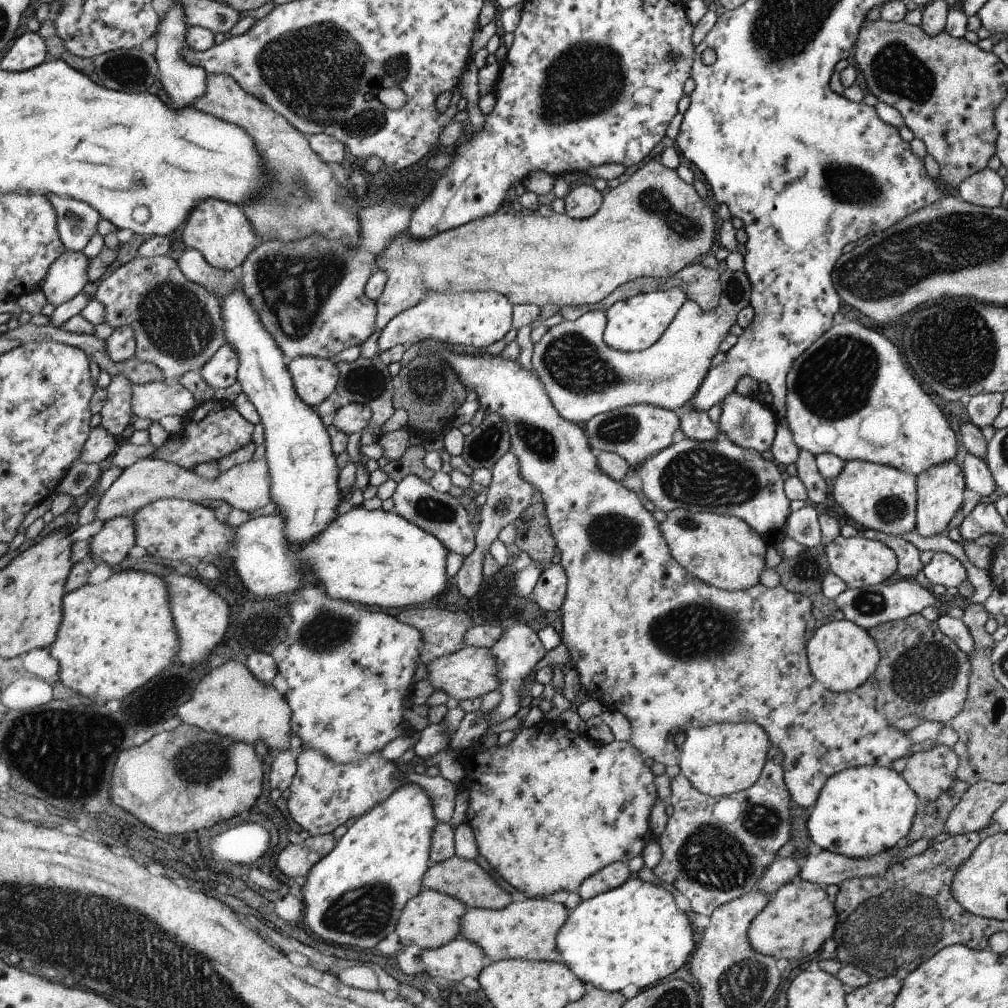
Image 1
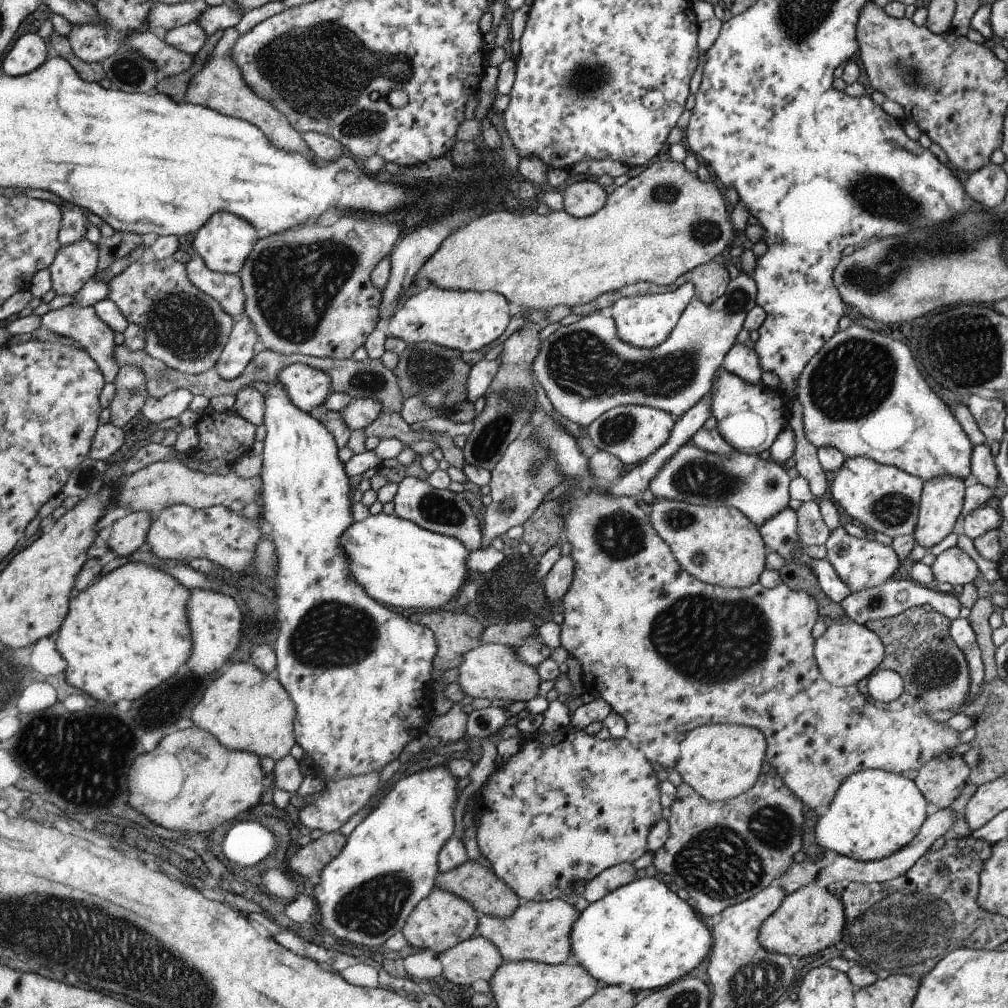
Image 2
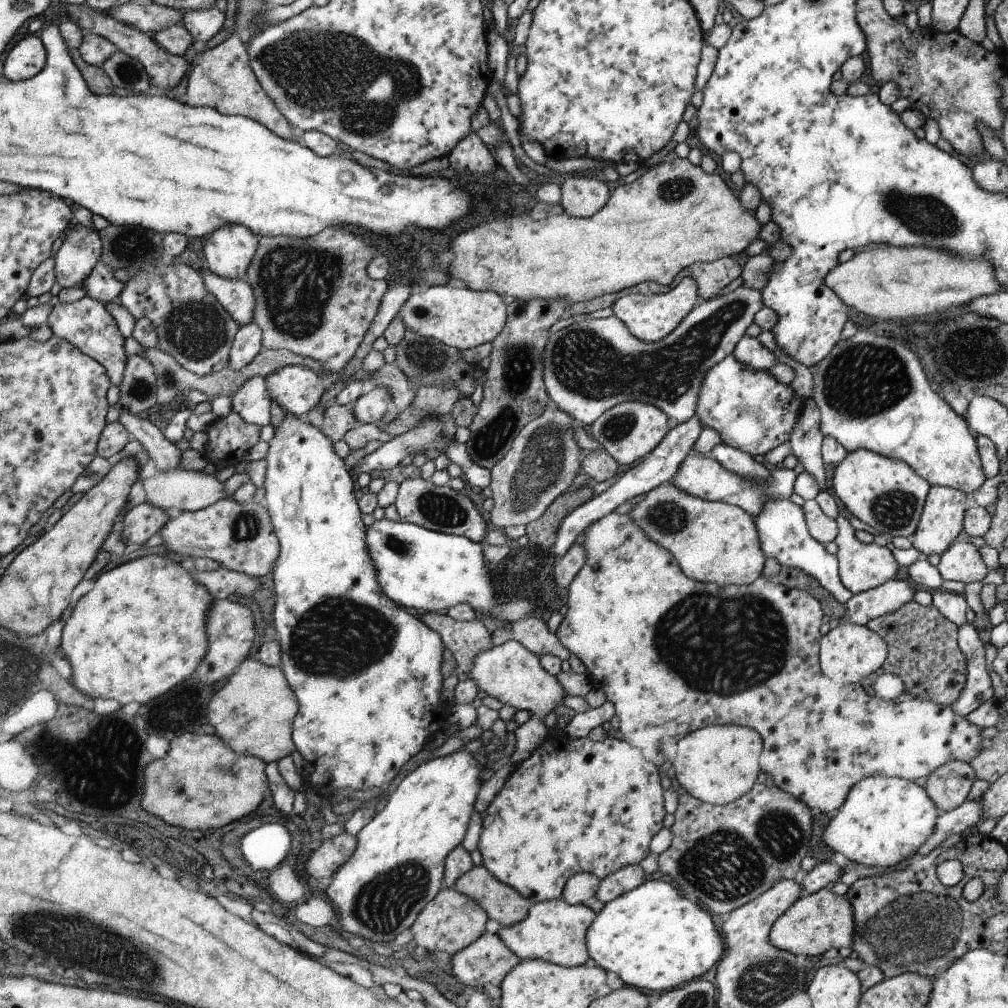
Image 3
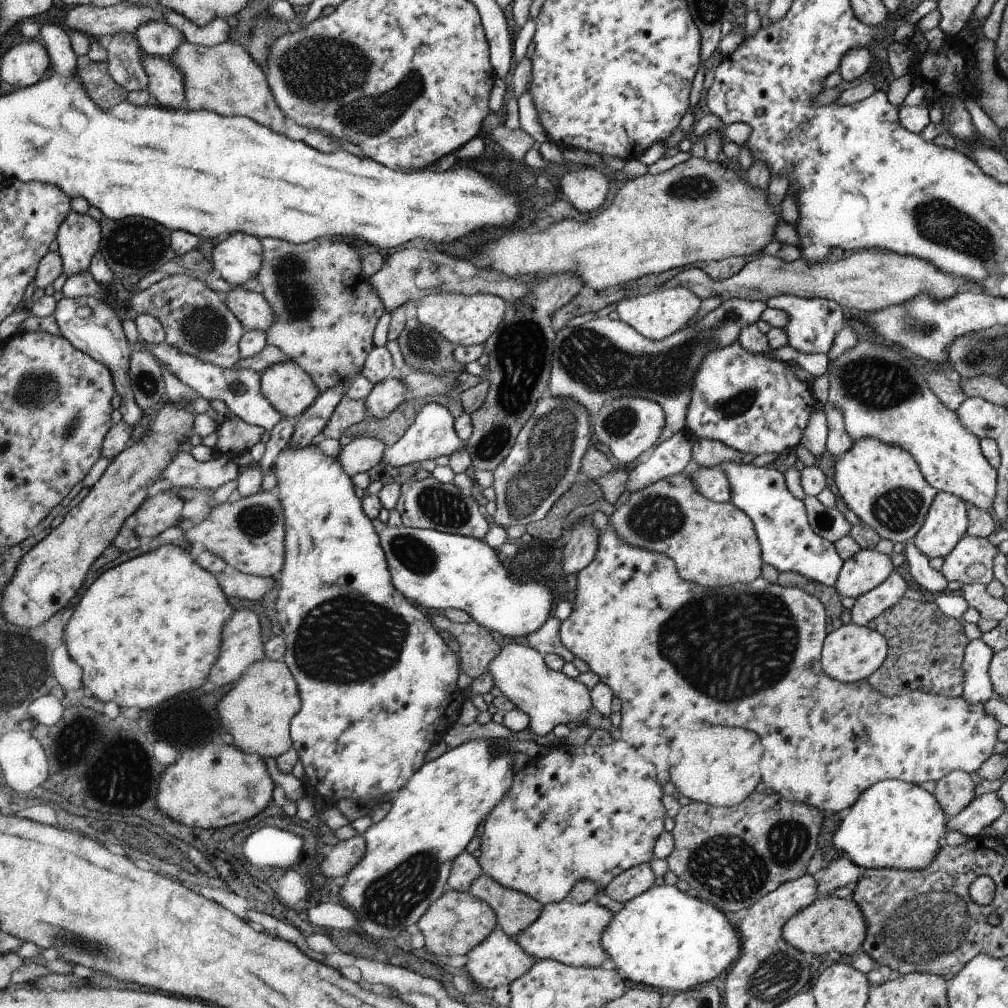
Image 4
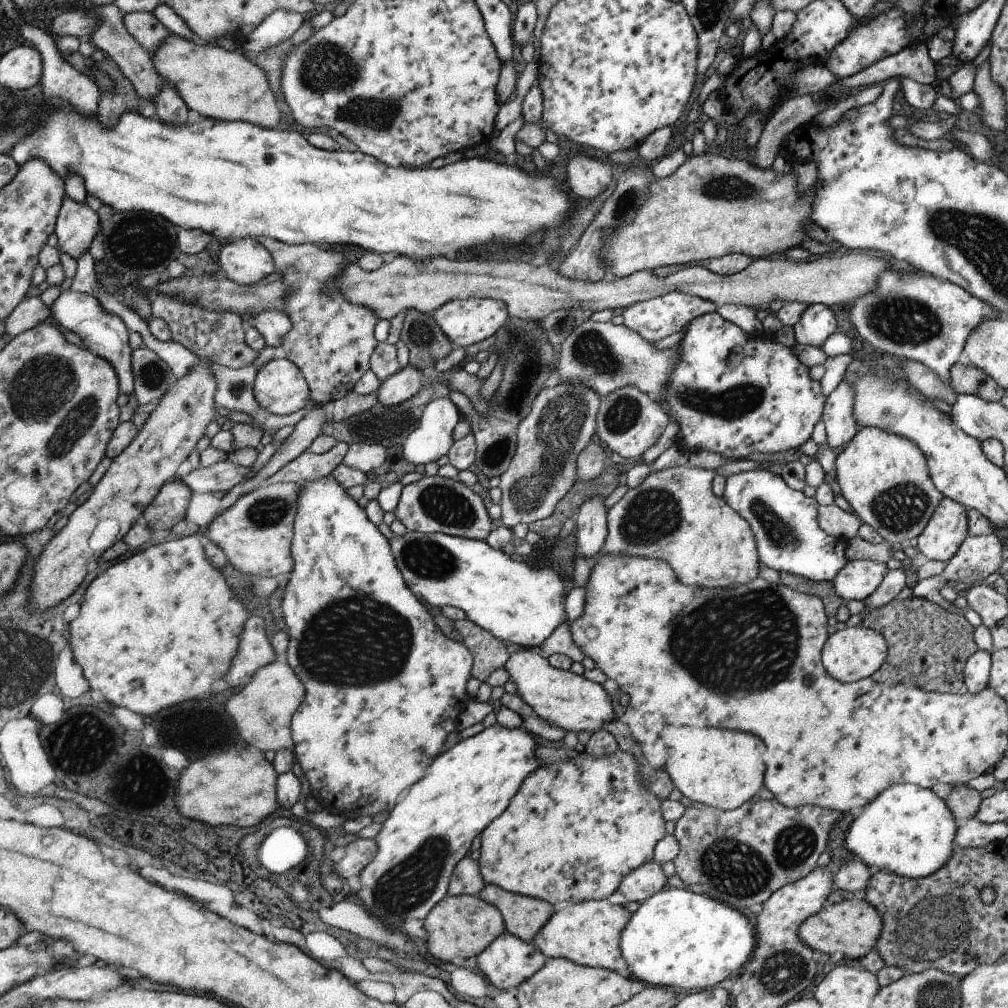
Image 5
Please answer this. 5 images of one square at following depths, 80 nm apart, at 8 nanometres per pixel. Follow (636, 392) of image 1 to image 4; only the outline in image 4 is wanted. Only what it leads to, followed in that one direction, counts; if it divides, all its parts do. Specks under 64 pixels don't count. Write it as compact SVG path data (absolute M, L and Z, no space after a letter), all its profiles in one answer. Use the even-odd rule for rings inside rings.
M730 298L702 318L694 328L683 326L678 332L660 341L643 338L622 320L597 318L580 326L556 332L552 342L552 363L548 394L556 398L570 398L584 406L593 419L602 406L616 398L646 398L663 408L666 414L664 434L658 444L674 436L686 426L686 414L692 402L692 380L695 369L702 366L706 354L726 348L736 342L744 326L760 320L766 302Z

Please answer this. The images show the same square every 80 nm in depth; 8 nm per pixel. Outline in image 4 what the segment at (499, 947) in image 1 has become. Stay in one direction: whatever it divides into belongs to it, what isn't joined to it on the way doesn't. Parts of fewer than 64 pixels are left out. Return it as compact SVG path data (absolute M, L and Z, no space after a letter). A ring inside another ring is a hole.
M569 900L554 902L546 904L538 921L514 936L514 942L536 960L558 960L568 966L585 968L607 966L610 956L602 950L601 939L612 918L614 913L594 900L584 904Z

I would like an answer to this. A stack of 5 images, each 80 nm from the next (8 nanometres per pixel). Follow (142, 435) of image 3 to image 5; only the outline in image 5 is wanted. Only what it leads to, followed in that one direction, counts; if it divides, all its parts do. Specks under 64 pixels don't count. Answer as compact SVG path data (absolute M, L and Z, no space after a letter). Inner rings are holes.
M72 290L62 292L60 297L54 300L51 314L66 330L74 332L81 338L86 350L92 350L92 354L97 354L100 358L104 358L104 360L108 360L112 364L118 375L121 392L128 396L128 405L131 405L135 412L139 403L135 398L134 378L131 368L133 350L129 344L130 331L123 320L116 314L106 312L102 304L94 296L72 292ZM228 460L209 467L199 466L189 474L178 478L193 493L229 492L236 484L243 482L250 468L233 464Z

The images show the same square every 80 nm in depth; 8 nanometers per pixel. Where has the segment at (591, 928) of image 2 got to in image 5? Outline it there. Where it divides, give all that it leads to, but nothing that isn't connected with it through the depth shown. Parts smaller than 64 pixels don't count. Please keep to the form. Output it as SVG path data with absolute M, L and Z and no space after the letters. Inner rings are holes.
M673 887L669 890L662 888L658 894L642 900L640 907L630 914L630 920L620 936L620 950L632 978L653 986L684 988L687 991L702 991L720 984L726 978L735 979L743 970L744 964L752 958L754 946L756 932L753 921L748 920L740 910L707 895Z

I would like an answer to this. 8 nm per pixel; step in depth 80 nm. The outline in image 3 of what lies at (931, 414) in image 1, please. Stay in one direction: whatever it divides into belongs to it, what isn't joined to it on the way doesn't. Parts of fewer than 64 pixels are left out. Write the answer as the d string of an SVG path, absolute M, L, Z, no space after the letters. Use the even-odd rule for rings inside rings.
M858 330L852 338L840 340L830 348L828 356L822 358L811 373L814 386L809 399L820 410L822 436L832 436L847 453L864 448L892 460L902 460L931 486L958 488L968 497L987 480L978 456L976 435L930 386L921 362L910 346Z

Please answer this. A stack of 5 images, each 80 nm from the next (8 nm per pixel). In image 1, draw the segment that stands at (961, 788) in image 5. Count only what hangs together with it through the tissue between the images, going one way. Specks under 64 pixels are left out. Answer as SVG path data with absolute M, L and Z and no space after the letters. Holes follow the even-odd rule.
M936 744L928 751L920 750L907 761L906 770L901 775L909 782L920 802L936 801L941 794L953 786L954 781L959 779L957 778L959 756L948 745Z

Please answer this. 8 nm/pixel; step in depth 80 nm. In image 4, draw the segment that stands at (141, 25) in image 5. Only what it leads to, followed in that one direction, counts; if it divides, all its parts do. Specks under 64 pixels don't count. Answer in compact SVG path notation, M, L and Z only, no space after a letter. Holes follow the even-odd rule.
M163 20L146 22L134 36L150 56L170 57L185 42L184 34Z

